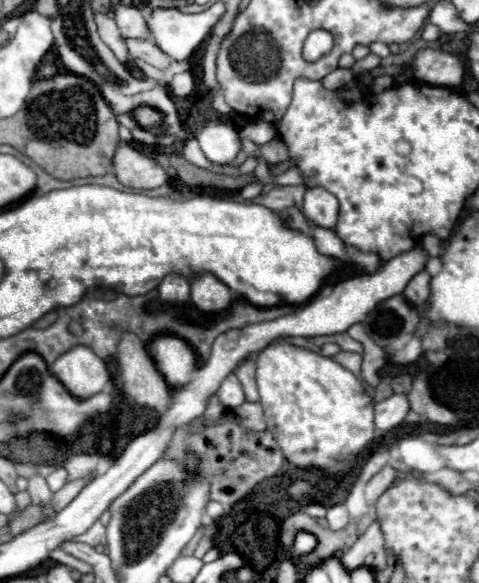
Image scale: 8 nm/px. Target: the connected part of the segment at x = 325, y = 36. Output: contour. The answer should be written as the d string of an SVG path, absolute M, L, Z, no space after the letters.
M314 30L306 42L304 42L304 60L306 62L316 62L320 60L324 54L328 54L332 50L332 44L334 44L334 38L330 32L320 32L320 30Z

